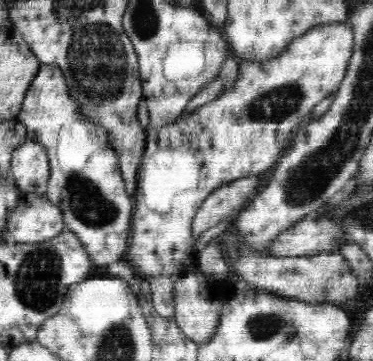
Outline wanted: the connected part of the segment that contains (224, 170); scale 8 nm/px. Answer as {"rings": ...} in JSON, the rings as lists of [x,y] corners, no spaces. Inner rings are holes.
{"rings":[[[350,21],[310,28],[304,35],[293,39],[286,51],[274,59],[238,61],[238,79],[234,81],[234,87],[226,89],[214,101],[194,109],[190,115],[183,114],[174,123],[156,130],[145,130],[146,147],[137,173],[132,240],[126,261],[136,269],[139,279],[146,279],[150,284],[154,309],[162,317],[175,315],[174,292],[179,276],[197,270],[201,245],[194,241],[191,223],[202,202],[221,185],[264,173],[280,160],[289,145],[292,130],[305,124],[312,108],[338,89],[346,75],[353,49],[354,32]],[[194,139],[198,139],[196,147],[192,145]]]}

